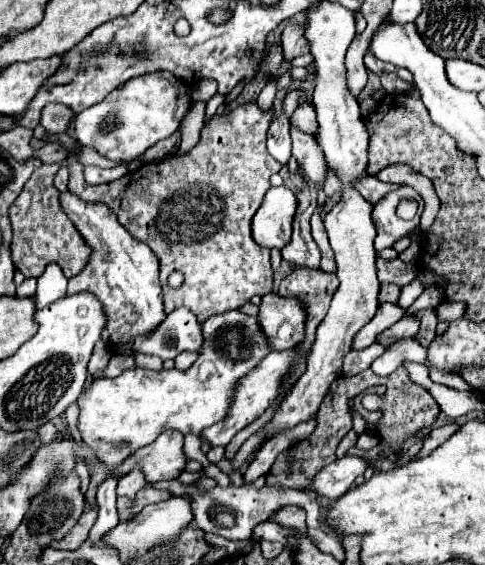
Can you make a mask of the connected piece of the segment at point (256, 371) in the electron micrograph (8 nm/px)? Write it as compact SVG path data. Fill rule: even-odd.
M285 350L285 352L271 352L271 354L267 354L253 370L249 370L249 374L245 374L245 378L241 378L241 382L237 382L239 386L237 386L237 390L235 390L235 394L233 394L233 402L231 402L231 406L229 406L229 414L227 414L221 422L213 424L211 428L205 428L205 430L201 432L201 438L203 438L211 448L215 448L215 446L225 446L239 430L243 430L247 424L250 424L260 417L263 412L271 406L271 402L277 398L277 394L279 394L279 390L281 390L281 380L283 380L285 376L289 376L289 372L293 370L295 362L297 362L297 352L295 352L295 350Z

